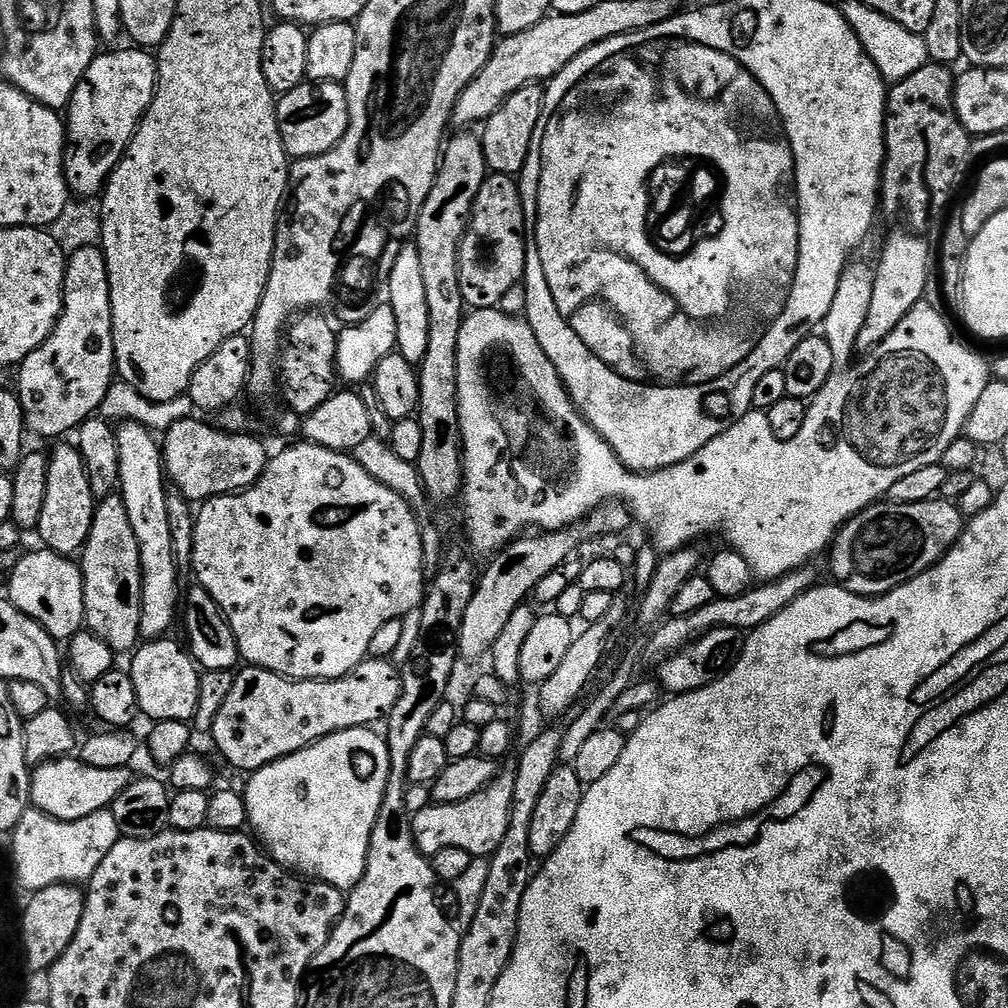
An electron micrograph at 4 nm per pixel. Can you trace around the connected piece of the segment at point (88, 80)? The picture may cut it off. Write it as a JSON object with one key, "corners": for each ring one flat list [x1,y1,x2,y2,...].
{"corners":[[139,46,127,47,117,52,101,51,95,56,68,103,64,177,73,197,101,195,108,177,124,159,124,151,128,149,140,119,156,96,157,57]]}

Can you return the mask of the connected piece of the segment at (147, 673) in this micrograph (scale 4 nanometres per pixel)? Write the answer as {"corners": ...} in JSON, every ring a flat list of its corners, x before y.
{"corners":[[171,638,149,639,141,643,139,647,131,653,132,667,130,673,134,684,134,694,137,695,137,706,139,711,145,716,149,716,149,721,159,722,191,722,194,718,194,710,198,708,198,682,200,681,201,669,195,660,192,659,191,652,183,643,180,644]]}

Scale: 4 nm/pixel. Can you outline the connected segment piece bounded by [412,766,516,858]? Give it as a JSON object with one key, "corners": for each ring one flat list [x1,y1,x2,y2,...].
{"corners":[[515,767,501,771,496,779,478,794,453,804,429,804,426,810,412,816,412,833,418,850,431,858,446,846,458,846,474,858,488,858,506,838,506,826,510,822,510,810,514,802]]}

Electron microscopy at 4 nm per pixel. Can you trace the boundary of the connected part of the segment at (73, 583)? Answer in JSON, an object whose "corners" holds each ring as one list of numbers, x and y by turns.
{"corners":[[25,551,12,569,8,580,7,599,34,622,38,622,57,642,67,642,85,627,84,575,75,559,48,552]]}

